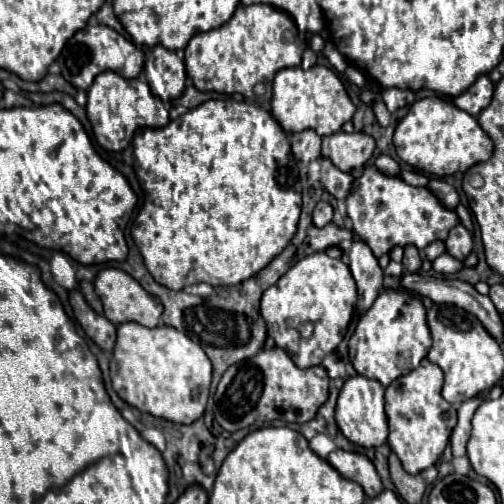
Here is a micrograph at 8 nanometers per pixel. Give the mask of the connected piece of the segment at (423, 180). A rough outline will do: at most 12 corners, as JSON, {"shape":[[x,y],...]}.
{"shape":[[417,170],[401,172],[411,186],[427,186],[429,178]]}

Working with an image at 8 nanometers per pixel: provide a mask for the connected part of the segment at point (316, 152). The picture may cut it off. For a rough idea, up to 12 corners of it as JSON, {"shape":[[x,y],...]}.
{"shape":[[315,130],[291,134],[297,160],[309,164],[321,156],[321,136]]}

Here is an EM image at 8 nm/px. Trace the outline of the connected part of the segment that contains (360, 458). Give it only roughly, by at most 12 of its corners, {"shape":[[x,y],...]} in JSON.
{"shape":[[333,450],[327,462],[357,482],[367,498],[381,490],[373,462],[357,452]]}

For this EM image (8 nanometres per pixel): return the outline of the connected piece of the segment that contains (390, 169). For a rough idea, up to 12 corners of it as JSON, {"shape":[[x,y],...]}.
{"shape":[[379,156],[375,166],[387,176],[399,176],[399,164],[391,156]]}

